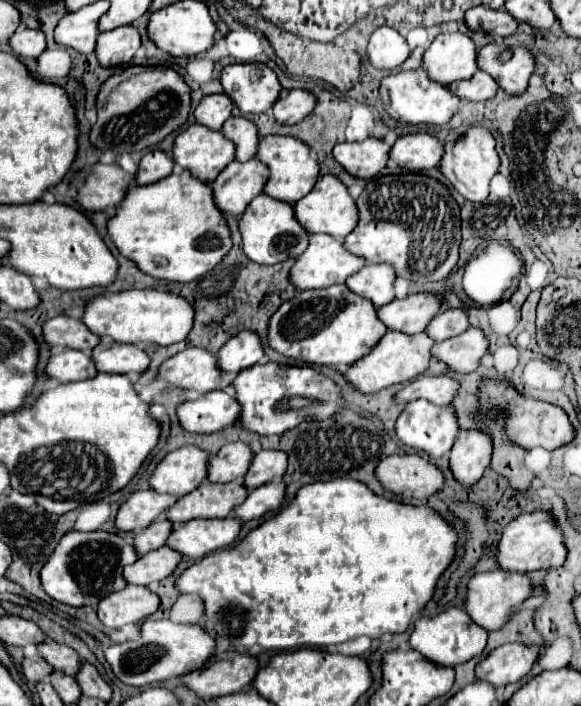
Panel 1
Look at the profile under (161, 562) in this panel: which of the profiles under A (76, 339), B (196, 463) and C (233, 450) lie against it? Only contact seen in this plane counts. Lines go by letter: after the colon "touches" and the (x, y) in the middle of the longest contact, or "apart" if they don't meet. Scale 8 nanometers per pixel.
A: apart
B: apart
C: apart

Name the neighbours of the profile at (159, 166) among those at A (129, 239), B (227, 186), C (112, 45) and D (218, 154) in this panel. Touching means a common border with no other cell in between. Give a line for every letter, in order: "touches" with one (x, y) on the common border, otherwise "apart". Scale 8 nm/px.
A: touches (155, 181)
B: apart
C: apart
D: touches (173, 160)

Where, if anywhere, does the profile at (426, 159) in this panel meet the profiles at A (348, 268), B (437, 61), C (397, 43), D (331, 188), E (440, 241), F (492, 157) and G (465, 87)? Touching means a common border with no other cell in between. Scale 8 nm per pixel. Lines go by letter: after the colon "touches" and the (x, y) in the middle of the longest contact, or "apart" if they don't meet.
A: apart
B: apart
C: apart
D: apart
E: touches (411, 170)
F: touches (442, 154)
G: apart

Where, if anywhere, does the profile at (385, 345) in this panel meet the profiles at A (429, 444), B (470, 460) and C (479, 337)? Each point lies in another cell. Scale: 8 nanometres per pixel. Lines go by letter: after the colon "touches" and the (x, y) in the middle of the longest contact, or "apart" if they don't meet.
A: apart
B: apart
C: touches (430, 351)

